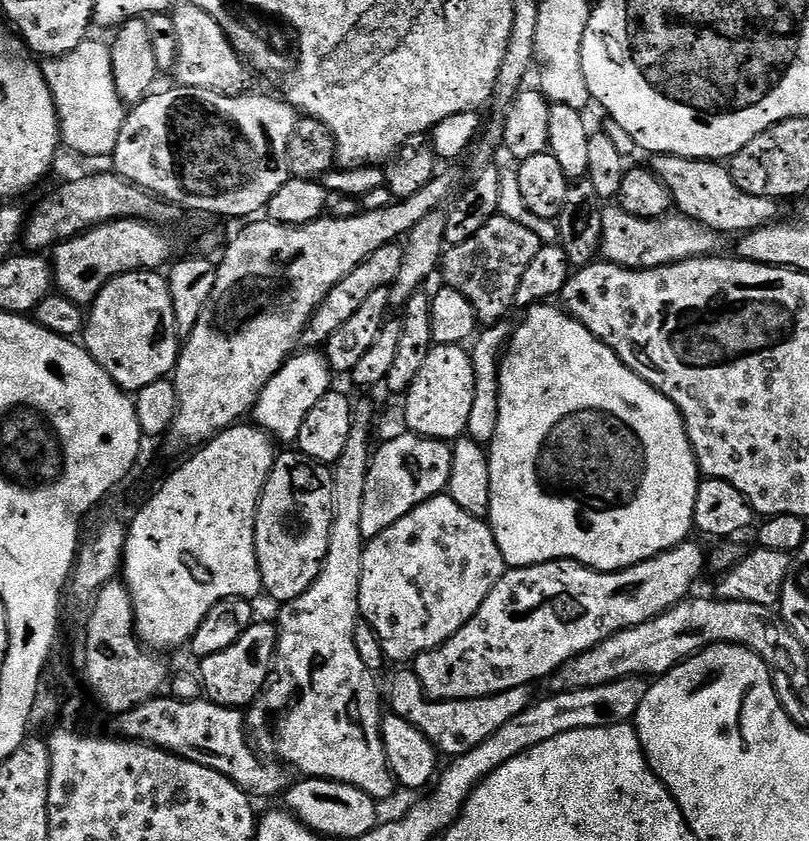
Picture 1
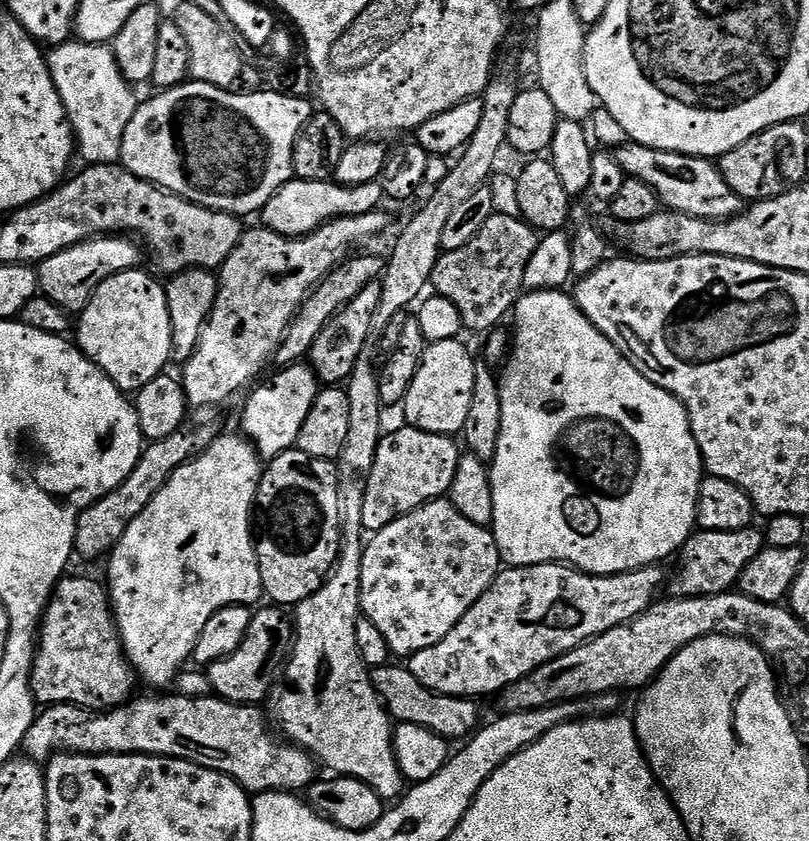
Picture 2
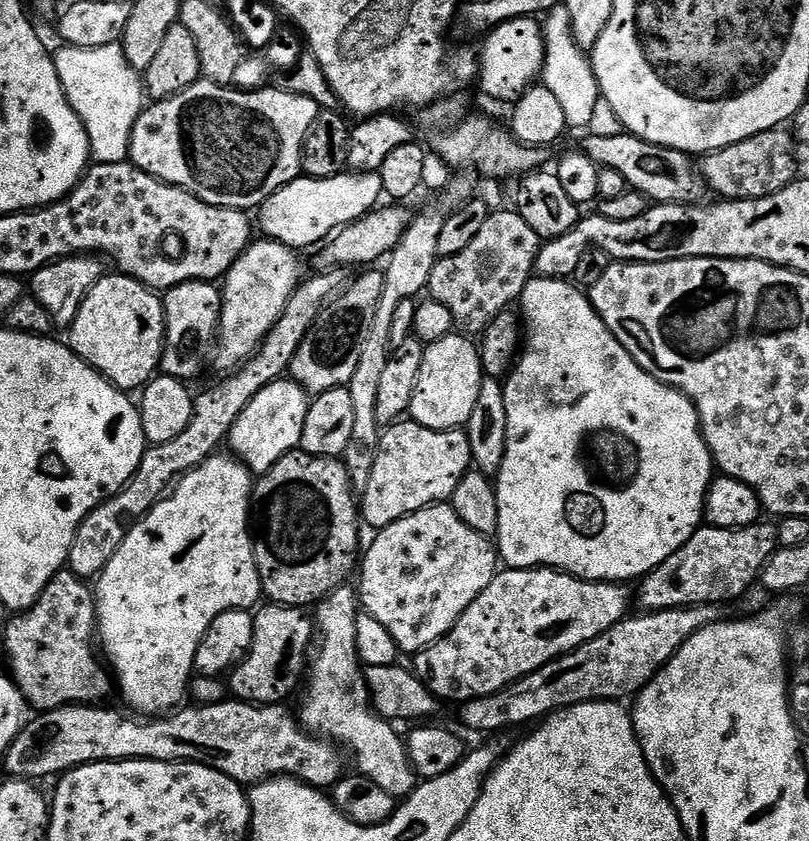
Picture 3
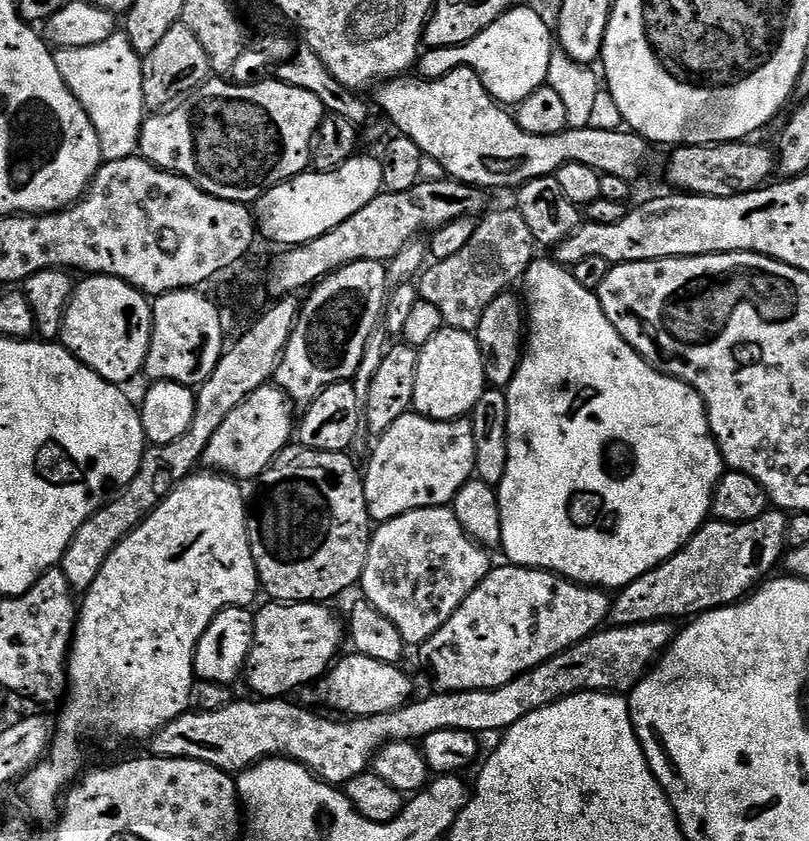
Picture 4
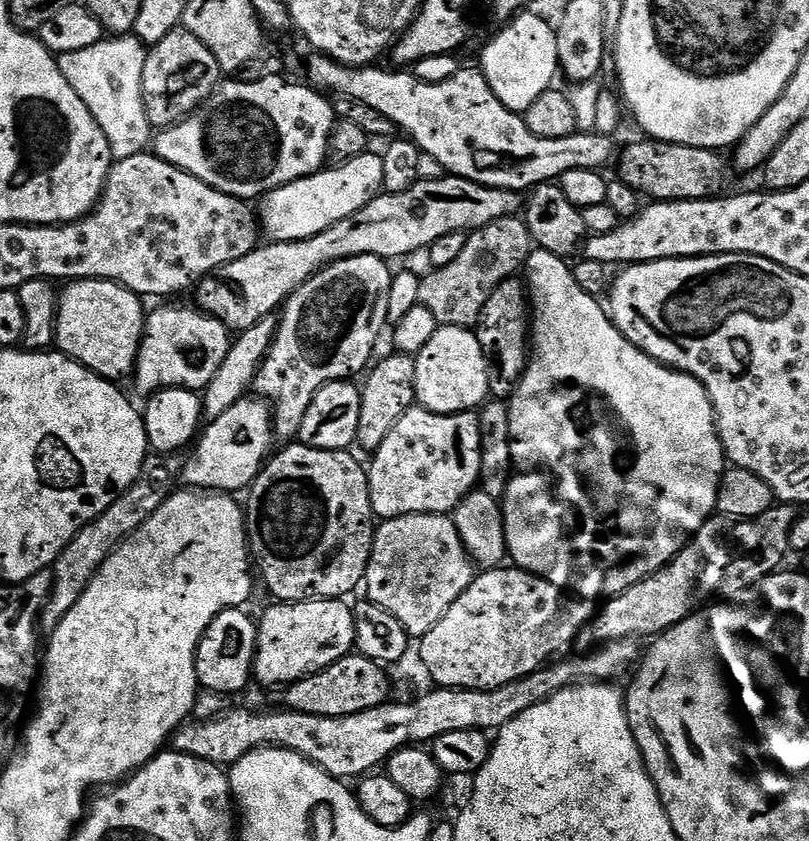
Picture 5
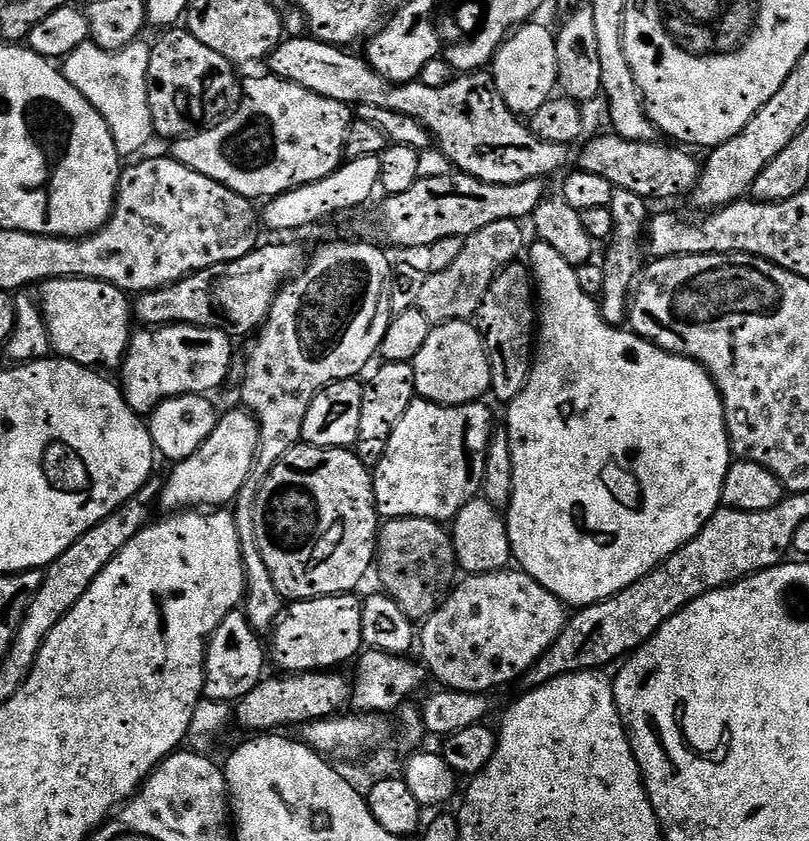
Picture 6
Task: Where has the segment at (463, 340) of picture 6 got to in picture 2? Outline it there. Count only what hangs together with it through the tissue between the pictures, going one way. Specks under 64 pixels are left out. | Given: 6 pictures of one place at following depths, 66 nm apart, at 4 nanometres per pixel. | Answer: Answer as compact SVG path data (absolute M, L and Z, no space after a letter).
M457 338L446 342L434 342L428 345L424 357L420 359L418 374L410 382L402 411L409 425L434 434L452 436L463 433L466 426L466 414L470 414L470 398L474 398L474 382L478 361L472 352Z

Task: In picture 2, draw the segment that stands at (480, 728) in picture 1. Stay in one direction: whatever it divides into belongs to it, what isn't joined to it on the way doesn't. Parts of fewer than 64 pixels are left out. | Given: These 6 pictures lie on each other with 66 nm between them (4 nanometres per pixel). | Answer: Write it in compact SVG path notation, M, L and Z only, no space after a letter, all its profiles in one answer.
M389 663L387 666L375 669L372 672L372 685L384 702L388 715L393 721L414 726L426 726L434 730L449 742L463 741L471 737L481 727L480 708L475 699L462 696L443 696L432 692L418 678L414 678L412 671L407 666Z

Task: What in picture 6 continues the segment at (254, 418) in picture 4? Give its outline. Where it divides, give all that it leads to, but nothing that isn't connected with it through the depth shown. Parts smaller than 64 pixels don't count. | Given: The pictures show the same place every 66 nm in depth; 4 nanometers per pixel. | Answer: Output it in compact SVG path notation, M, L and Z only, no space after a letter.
M247 410L240 412L228 412L219 417L216 429L202 442L198 450L190 458L179 461L176 468L164 480L164 489L160 492L159 507L168 514L175 514L181 510L212 510L217 506L228 506L235 501L236 495L246 486L246 482L252 477L252 464L256 461L256 451L260 445L260 427L255 416Z

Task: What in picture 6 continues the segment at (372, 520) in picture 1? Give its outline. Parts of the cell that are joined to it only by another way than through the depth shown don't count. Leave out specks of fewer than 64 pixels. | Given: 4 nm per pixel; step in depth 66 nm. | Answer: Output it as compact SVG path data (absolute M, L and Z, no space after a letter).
M417 398L410 402L410 410L402 414L394 434L390 434L390 446L382 462L374 469L372 489L376 510L384 520L402 518L426 518L437 522L451 522L466 502L477 499L484 487L486 458L492 441L494 425L492 412L484 402L474 404L435 404L433 400Z

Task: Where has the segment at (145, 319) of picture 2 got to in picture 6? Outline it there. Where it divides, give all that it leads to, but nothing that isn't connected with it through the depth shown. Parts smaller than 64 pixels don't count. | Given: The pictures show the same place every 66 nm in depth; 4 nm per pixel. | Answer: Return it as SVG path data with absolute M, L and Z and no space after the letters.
M82 278L46 280L39 285L38 303L44 311L44 321L48 326L52 352L57 357L73 360L76 364L83 364L85 368L90 369L95 369L97 366L101 369L121 367L124 356L128 352L128 341L134 335L134 327L132 328L134 312L130 307L129 297L120 289L107 284L104 280L83 280Z

